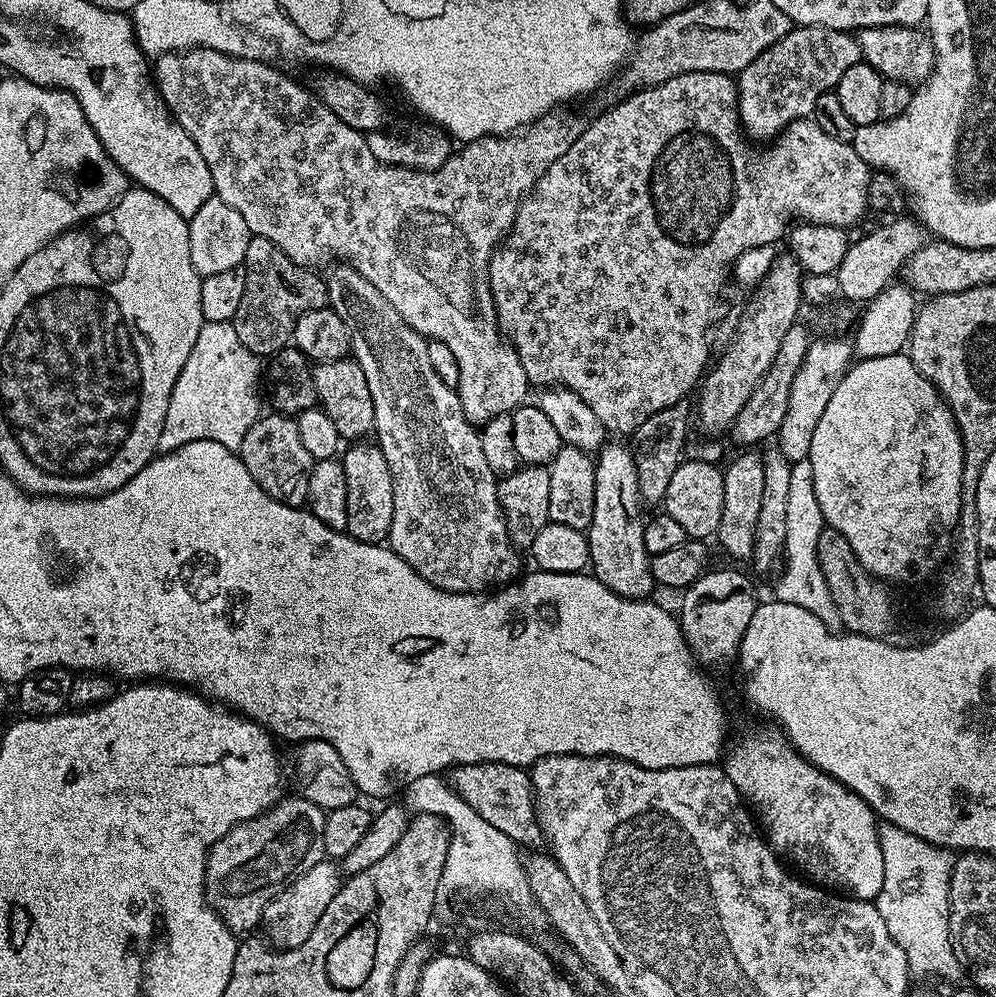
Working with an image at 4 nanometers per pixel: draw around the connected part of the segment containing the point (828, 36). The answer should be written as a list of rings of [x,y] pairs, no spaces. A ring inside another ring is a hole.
[[[794,26],[774,46],[762,50],[750,66],[738,74],[736,80],[736,110],[740,113],[740,122],[745,137],[756,142],[768,142],[780,135],[790,122],[811,117],[814,102],[822,94],[835,89],[836,84],[850,70],[850,66],[861,63],[860,42],[855,35],[839,32],[822,26]]]

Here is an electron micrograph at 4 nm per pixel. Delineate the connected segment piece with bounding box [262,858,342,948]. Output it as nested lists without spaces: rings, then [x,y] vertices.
[[[332,858],[319,860],[317,864],[310,866],[310,870],[306,870],[295,880],[283,885],[280,893],[264,908],[263,935],[278,948],[302,946],[302,942],[310,938],[314,926],[318,926],[318,918],[326,914],[326,906],[334,902],[334,894],[338,894],[341,883],[341,865]]]

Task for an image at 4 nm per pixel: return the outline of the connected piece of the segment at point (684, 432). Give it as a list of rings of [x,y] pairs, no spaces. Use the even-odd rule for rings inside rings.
[[[681,402],[674,406],[666,406],[666,410],[658,410],[658,414],[650,414],[638,426],[635,431],[630,434],[628,445],[632,451],[636,469],[639,472],[639,494],[643,503],[659,505],[666,494],[666,486],[670,486],[670,477],[674,475],[674,470],[678,470],[678,466],[685,459],[684,443],[688,440],[688,412],[690,416],[690,408],[687,403]]]

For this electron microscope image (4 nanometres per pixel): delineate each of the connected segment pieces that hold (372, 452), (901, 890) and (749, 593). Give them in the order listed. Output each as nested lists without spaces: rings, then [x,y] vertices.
[[[368,442],[349,443],[342,452],[346,470],[346,531],[358,542],[384,544],[394,514],[394,482],[380,445],[364,443]]]
[[[881,823],[879,829],[878,842],[882,846],[884,877],[882,890],[876,895],[874,903],[878,914],[882,914],[882,922],[886,922],[886,930],[890,930],[890,938],[894,938],[894,942],[902,946],[902,954],[906,954],[909,973],[913,977],[962,979],[966,976],[966,968],[952,946],[950,934],[953,853],[892,824]]]
[[[720,568],[698,577],[689,588],[683,589],[682,596],[684,601],[678,611],[680,629],[697,661],[704,665],[720,664],[731,656],[733,659],[739,653],[750,618],[754,618],[758,603],[755,586],[742,573],[732,568]]]

